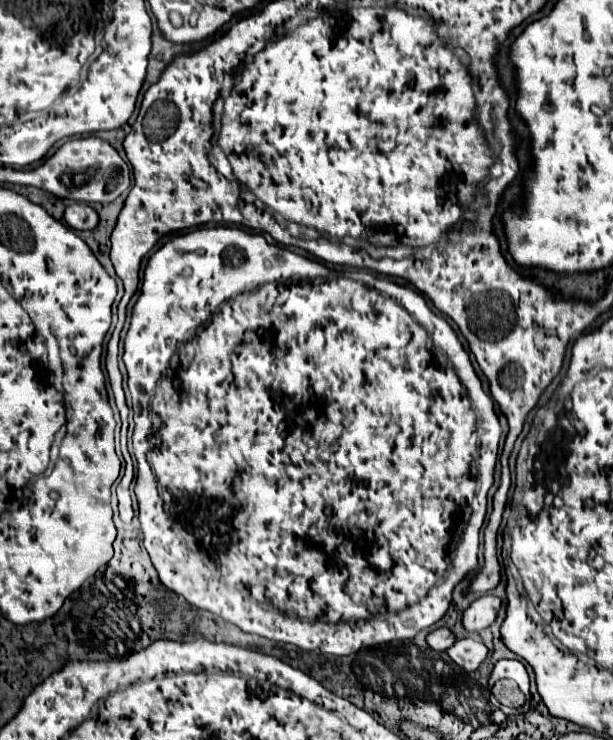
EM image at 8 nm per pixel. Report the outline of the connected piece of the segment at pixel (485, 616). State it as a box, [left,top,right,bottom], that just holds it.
[463,594,503,632]

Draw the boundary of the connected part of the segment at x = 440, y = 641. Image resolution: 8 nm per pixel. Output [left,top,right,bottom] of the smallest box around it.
[427,626,457,652]

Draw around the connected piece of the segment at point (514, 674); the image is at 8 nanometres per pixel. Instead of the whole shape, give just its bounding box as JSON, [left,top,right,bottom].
[489,658,531,698]

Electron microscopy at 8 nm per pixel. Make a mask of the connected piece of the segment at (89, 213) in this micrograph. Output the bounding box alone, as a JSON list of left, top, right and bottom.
[65,204,99,230]

